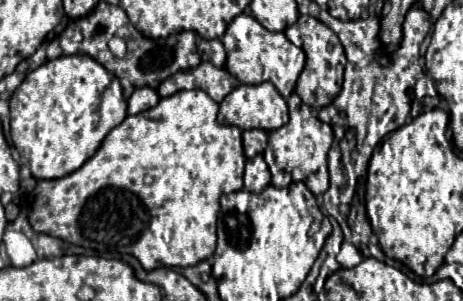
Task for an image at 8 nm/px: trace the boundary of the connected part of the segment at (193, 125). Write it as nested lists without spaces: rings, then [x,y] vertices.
[[[180,90],[168,98],[160,98],[160,102],[150,110],[144,110],[136,116],[126,116],[124,122],[120,126],[116,126],[102,140],[96,154],[92,158],[88,158],[84,162],[84,166],[80,166],[78,170],[74,170],[72,174],[68,174],[64,178],[38,180],[38,184],[34,188],[32,212],[28,216],[30,226],[36,232],[44,232],[44,234],[50,234],[54,238],[72,242],[76,246],[96,250],[98,254],[132,254],[140,260],[140,264],[146,270],[154,270],[160,266],[186,268],[186,266],[194,266],[194,264],[210,258],[214,254],[214,248],[216,248],[216,220],[218,220],[218,212],[220,212],[220,196],[242,188],[242,174],[244,174],[244,164],[246,164],[246,156],[242,150],[242,130],[236,126],[220,126],[216,116],[218,116],[218,104],[202,90]]]

